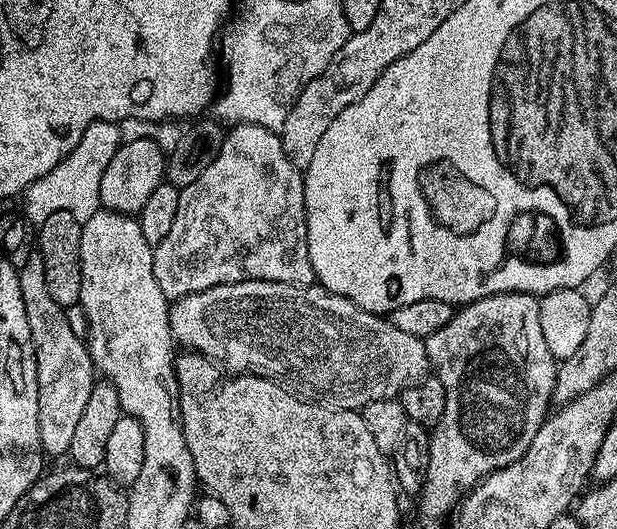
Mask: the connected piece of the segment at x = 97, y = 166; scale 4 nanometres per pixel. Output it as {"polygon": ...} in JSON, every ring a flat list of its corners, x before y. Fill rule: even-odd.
{"polygon":[[109,119,94,120,84,129,76,149,72,149,72,153,68,153,68,157,64,157,64,161,60,161,60,165,52,169,52,173,44,173,44,177,40,177,26,188,24,214,31,223,41,225,44,221,48,221,48,217,52,217,52,213,67,211,83,224,88,221,88,217,99,211,102,207,100,181,104,177,104,169,108,169,112,157,116,157,124,142,124,134,122,135,118,127,121,126]]}

